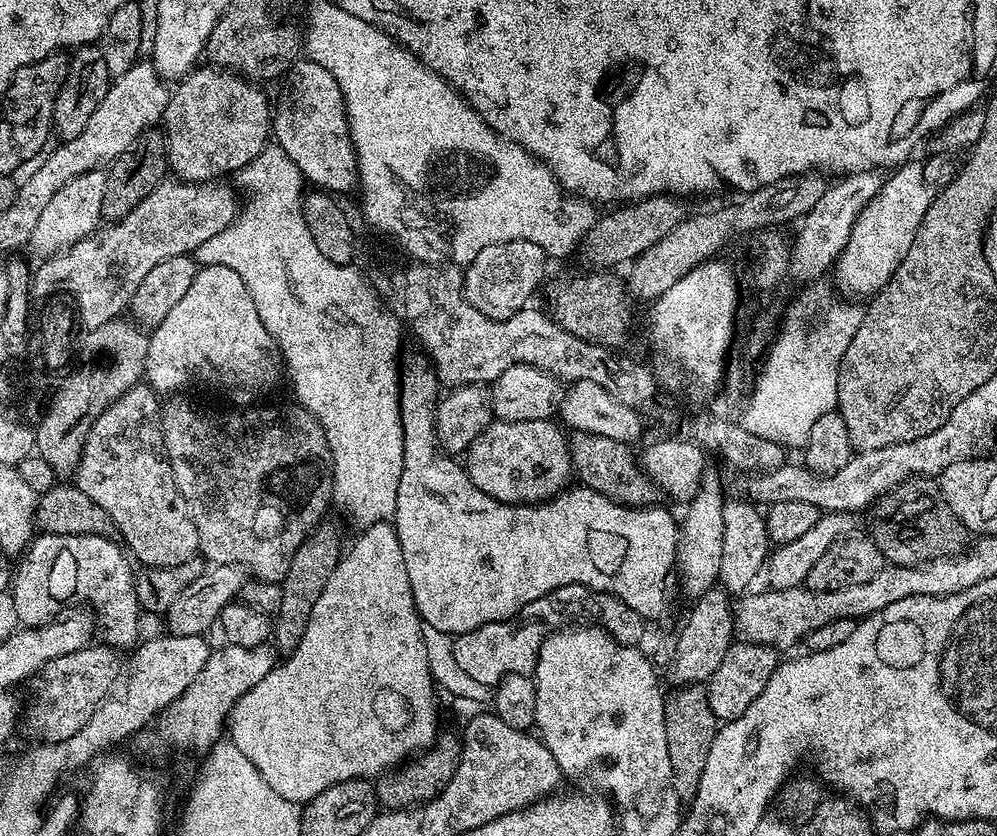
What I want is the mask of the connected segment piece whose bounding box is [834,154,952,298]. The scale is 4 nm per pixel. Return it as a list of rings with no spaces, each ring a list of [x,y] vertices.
[[[938,154],[921,161],[913,158],[900,165],[858,214],[850,230],[849,241],[834,265],[836,284],[845,292],[841,292],[845,297],[875,296],[892,277],[902,258],[906,258],[906,250],[910,250],[910,242],[914,242],[914,234],[918,226],[922,226],[926,210],[930,210],[934,198],[952,182],[952,178],[946,178],[946,170],[932,170],[930,162],[938,162]]]

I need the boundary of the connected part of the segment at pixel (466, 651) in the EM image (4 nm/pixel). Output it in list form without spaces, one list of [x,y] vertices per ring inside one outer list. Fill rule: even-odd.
[[[523,608],[519,616],[513,619],[495,620],[486,626],[478,626],[469,632],[459,633],[452,641],[454,661],[458,662],[461,669],[466,670],[466,674],[470,674],[471,679],[495,686],[500,682],[496,676],[496,660],[500,660],[500,668],[525,668],[527,672],[528,664],[535,664],[532,660],[532,648],[540,648],[536,644],[536,640],[544,640],[540,637],[540,632],[547,632],[544,624],[536,624],[536,616],[532,616],[532,620],[528,620],[528,612]]]

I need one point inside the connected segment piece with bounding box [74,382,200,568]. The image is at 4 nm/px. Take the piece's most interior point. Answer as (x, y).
(124, 469)

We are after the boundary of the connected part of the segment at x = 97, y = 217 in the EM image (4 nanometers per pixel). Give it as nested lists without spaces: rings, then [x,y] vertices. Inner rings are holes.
[[[97,170],[78,174],[78,178],[70,178],[46,207],[42,214],[38,214],[38,222],[34,226],[34,234],[30,241],[30,248],[40,255],[40,258],[56,256],[70,246],[82,242],[87,236],[93,235],[102,224],[102,194],[106,194],[107,171]]]

